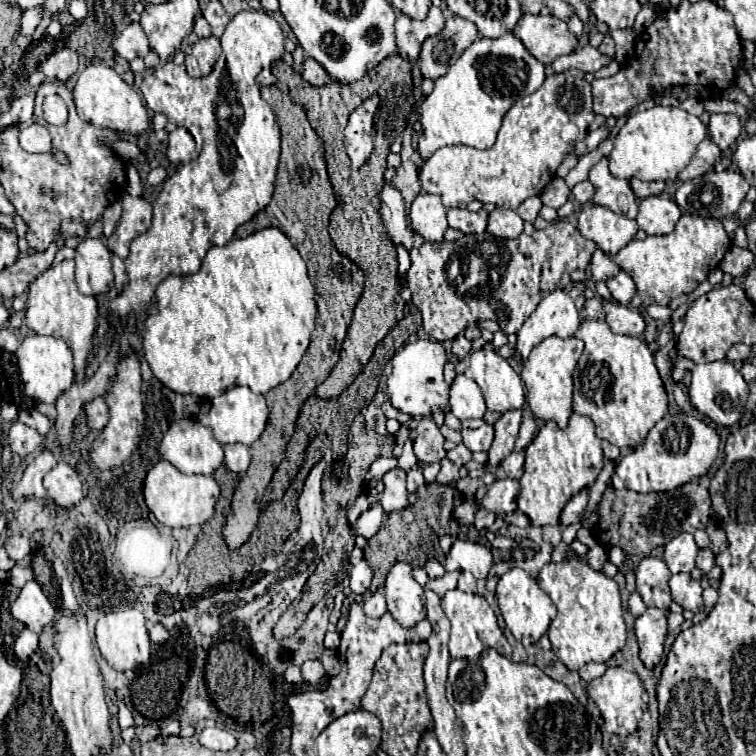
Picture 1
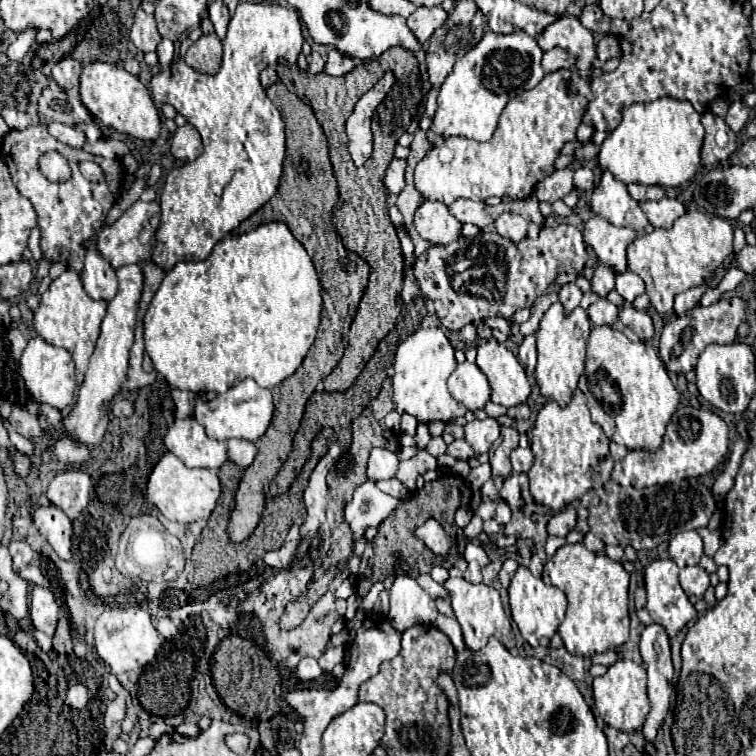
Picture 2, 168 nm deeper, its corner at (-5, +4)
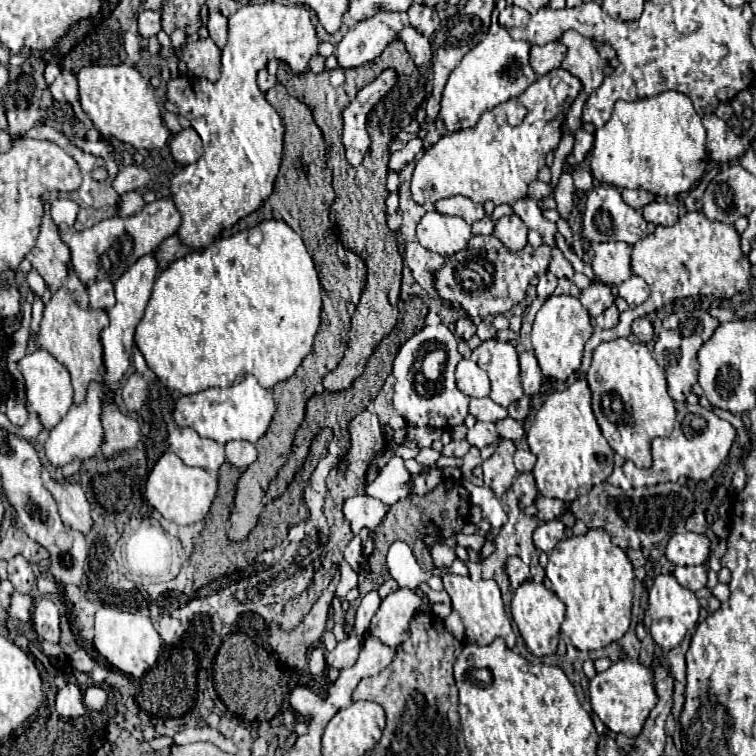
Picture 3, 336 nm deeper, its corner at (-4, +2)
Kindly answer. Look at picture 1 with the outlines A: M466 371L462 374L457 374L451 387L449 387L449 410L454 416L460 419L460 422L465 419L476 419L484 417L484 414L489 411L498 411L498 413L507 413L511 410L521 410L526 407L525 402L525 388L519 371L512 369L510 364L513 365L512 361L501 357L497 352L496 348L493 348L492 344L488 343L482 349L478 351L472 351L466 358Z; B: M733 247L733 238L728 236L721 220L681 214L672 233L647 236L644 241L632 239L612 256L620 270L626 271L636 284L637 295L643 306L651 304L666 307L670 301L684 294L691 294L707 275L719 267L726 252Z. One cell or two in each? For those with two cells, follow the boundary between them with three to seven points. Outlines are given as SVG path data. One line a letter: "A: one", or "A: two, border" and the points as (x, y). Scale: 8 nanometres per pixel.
A: two, border (463, 375), (468, 376), (481, 390), (481, 395), (487, 409)
B: one

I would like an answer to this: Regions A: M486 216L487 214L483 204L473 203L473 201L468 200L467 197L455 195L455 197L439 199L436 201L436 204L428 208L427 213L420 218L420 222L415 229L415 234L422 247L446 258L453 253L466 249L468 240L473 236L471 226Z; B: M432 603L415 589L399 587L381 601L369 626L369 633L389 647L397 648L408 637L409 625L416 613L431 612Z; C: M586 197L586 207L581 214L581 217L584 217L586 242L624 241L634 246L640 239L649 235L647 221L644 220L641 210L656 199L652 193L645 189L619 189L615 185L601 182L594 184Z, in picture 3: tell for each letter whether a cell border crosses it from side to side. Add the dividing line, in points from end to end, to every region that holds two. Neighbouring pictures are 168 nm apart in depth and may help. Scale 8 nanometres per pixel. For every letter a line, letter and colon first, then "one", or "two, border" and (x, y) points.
A: two, border (431, 207), (444, 214), (461, 216), (471, 225)
B: one
C: two, border (620, 189), (623, 200), (633, 208), (640, 210)

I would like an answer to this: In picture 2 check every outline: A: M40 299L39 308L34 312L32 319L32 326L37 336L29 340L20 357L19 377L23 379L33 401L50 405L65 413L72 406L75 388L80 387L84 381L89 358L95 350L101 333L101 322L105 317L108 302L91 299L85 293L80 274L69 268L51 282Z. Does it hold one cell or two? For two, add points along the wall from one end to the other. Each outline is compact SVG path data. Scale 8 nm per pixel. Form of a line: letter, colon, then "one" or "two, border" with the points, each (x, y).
A: two, border (37, 336), (40, 336), (50, 344), (64, 348), (70, 354), (78, 385)

